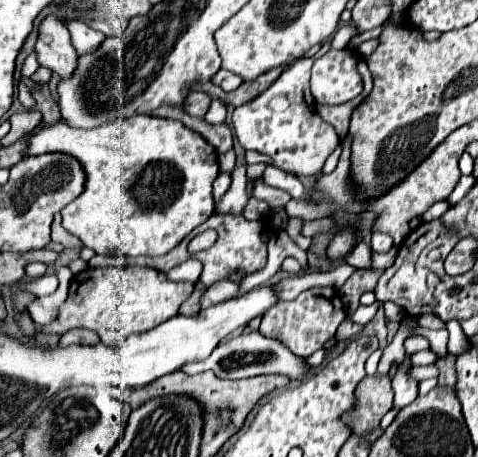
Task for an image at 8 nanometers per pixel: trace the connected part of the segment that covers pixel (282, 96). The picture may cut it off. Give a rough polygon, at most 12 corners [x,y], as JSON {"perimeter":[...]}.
{"perimeter":[[330,40],[232,114],[245,150],[298,176],[340,138],[310,94]]}

